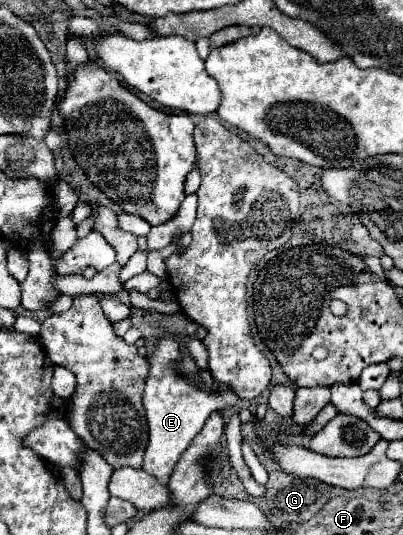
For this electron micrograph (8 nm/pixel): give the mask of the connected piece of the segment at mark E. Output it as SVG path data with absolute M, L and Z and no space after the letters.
M173 338L161 340L151 354L151 370L145 380L145 394L143 394L143 408L149 424L149 444L145 450L143 470L155 476L163 486L167 486L181 454L187 450L195 434L203 428L205 420L213 410L237 408L239 396L233 390L223 390L221 394L199 390L187 382L183 382L179 368L175 362L179 360L179 344Z

